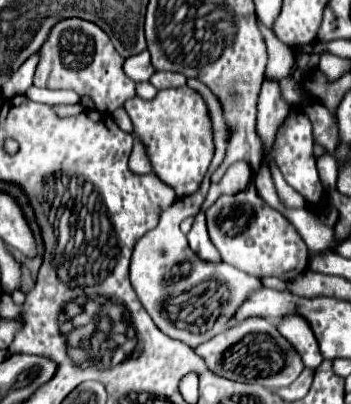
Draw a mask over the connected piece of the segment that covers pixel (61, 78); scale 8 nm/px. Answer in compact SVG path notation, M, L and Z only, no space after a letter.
M84 19L60 21L48 41L42 45L40 63L36 67L34 85L46 89L72 89L80 97L90 97L98 111L114 113L126 99L134 97L134 81L130 81L122 69L124 57L120 57L110 41L110 37L94 23Z

